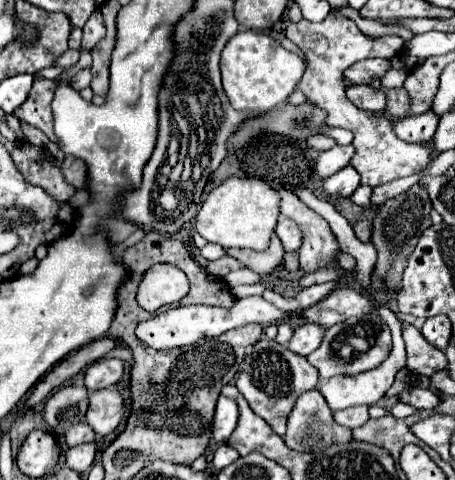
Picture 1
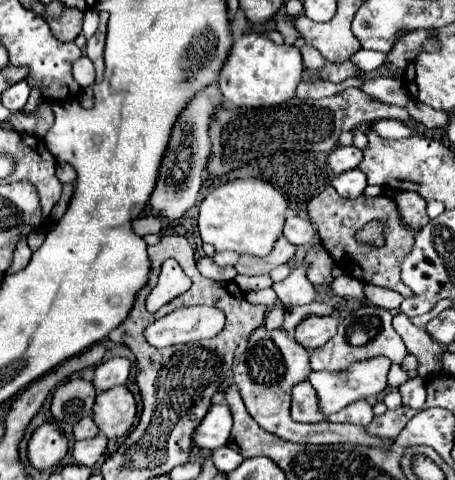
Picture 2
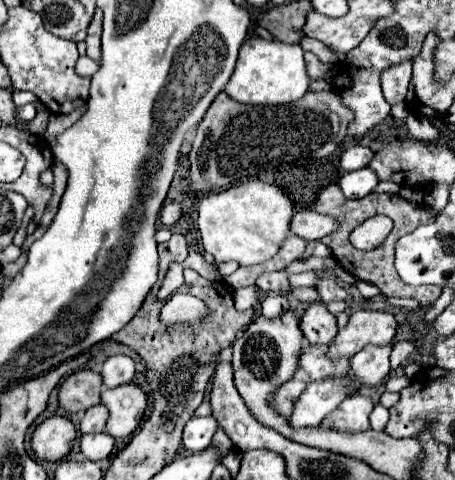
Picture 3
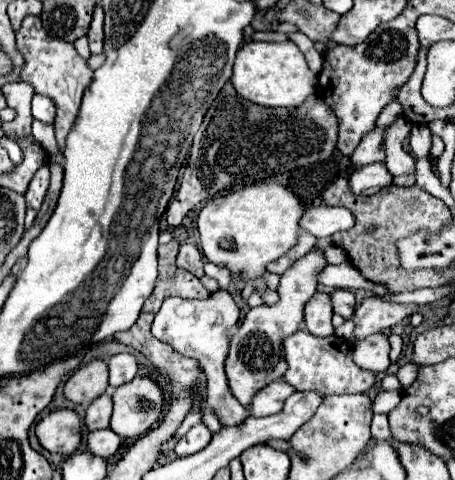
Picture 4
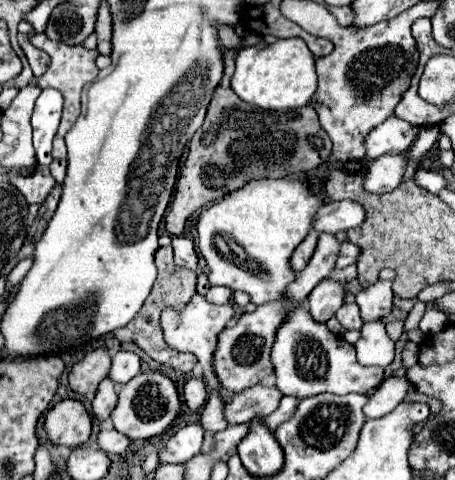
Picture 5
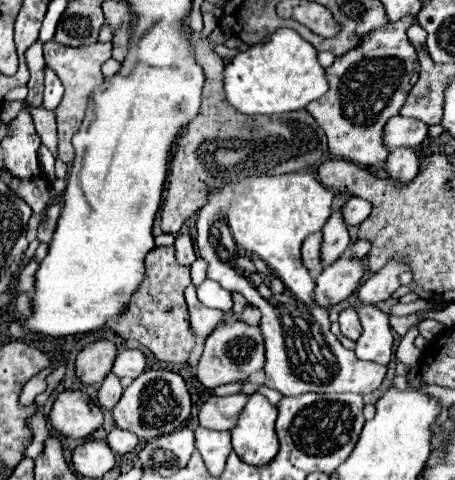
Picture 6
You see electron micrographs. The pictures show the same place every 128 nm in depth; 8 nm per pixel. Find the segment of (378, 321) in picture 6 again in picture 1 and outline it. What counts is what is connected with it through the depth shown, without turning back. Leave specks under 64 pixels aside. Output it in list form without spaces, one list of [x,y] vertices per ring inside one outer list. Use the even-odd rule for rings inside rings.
[[[388,306],[378,307],[378,314],[384,322],[390,326],[392,334],[392,354],[390,354],[378,368],[366,370],[366,372],[362,372],[362,374],[356,374],[356,376],[334,376],[334,378],[328,378],[328,380],[320,378],[320,382],[318,382],[318,390],[320,390],[322,396],[326,398],[328,406],[332,408],[332,412],[336,412],[336,410],[344,410],[344,408],[350,408],[350,406],[358,406],[358,404],[366,404],[366,406],[376,404],[376,402],[386,394],[386,390],[392,386],[396,372],[398,372],[400,368],[406,366],[406,350],[402,338],[400,321]]]

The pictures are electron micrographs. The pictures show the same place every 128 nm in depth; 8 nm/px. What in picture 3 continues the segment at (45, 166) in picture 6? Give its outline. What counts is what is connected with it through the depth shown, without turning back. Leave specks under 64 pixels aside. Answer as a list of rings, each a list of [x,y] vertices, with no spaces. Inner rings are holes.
[[[16,92],[16,96],[14,96],[14,104],[16,104],[16,106],[22,106],[22,104],[34,104],[38,112],[46,110],[44,104],[40,104],[40,100],[36,100],[36,96],[34,96],[32,92]]]

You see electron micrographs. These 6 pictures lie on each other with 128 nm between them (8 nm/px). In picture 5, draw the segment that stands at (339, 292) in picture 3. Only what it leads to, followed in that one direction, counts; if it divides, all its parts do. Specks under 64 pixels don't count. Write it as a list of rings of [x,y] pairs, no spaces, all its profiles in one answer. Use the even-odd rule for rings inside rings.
[[[346,302],[342,304],[342,308],[336,312],[338,322],[344,326],[344,330],[360,330],[362,328],[362,320],[360,320],[360,310],[356,302]]]

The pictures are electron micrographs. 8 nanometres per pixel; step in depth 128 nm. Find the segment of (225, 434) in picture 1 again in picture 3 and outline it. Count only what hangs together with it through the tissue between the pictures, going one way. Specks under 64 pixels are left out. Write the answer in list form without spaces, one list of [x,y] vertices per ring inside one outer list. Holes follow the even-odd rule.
[[[214,416],[206,418],[192,418],[182,434],[182,446],[190,452],[200,452],[206,450],[212,442],[212,436],[218,428],[218,422]]]

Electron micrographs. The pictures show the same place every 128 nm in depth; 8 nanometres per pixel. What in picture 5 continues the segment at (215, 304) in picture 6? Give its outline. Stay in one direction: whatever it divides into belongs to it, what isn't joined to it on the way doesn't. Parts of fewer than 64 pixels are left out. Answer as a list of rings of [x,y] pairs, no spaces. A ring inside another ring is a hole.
[[[224,286],[210,288],[204,298],[206,298],[208,302],[212,302],[212,304],[228,304],[230,298],[232,298],[232,290],[230,290],[230,288],[224,288]]]

